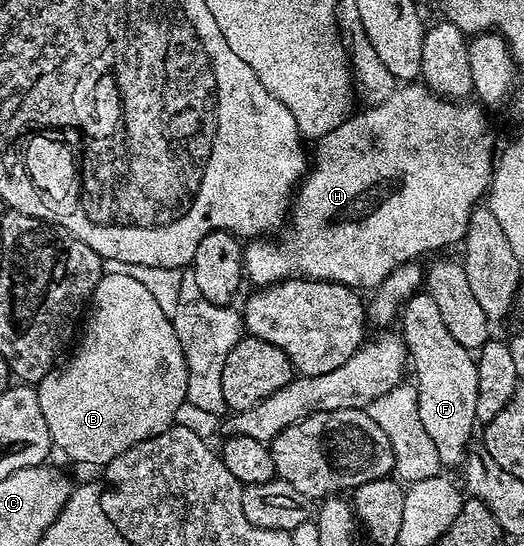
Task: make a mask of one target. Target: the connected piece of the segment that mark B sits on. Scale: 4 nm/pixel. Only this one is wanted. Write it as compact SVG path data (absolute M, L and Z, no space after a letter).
M124 270L107 271L99 278L85 324L86 333L82 341L81 336L77 341L74 357L66 365L55 367L36 387L53 447L78 464L105 466L132 446L172 427L179 419L178 411L187 403L189 370L172 320L165 316L151 291Z

